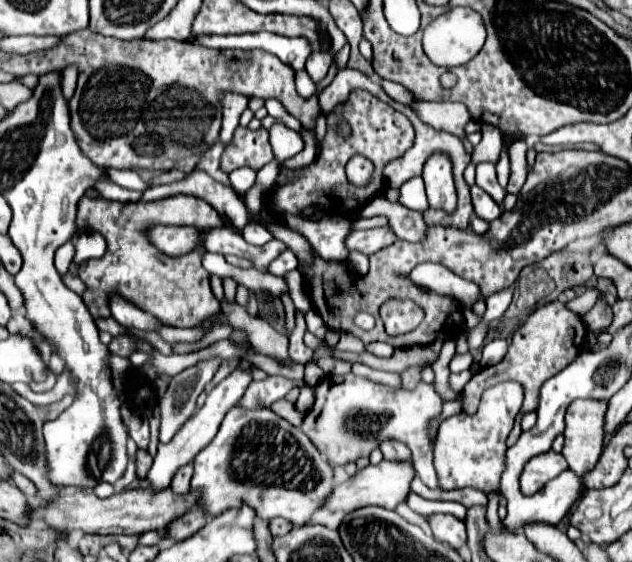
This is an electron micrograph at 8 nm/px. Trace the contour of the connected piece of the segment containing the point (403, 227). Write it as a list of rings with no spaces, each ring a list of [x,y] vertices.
[[[373,198],[371,202],[367,202],[367,206],[361,206],[359,212],[355,216],[359,218],[371,218],[383,214],[389,218],[391,228],[395,230],[395,234],[401,240],[419,240],[423,236],[425,230],[425,222],[423,216],[415,210],[409,210],[405,206],[401,206],[399,202],[389,202],[387,198]]]

